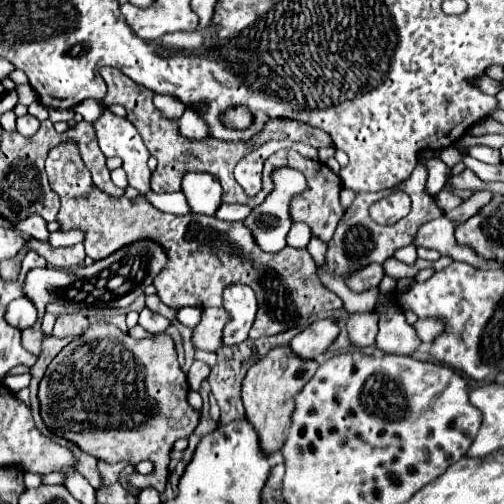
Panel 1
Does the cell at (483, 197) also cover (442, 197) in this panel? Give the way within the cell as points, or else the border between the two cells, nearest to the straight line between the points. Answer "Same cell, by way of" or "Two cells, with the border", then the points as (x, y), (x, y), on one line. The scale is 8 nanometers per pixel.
Two cells, with the border (445, 213), (461, 205), (463, 201)

